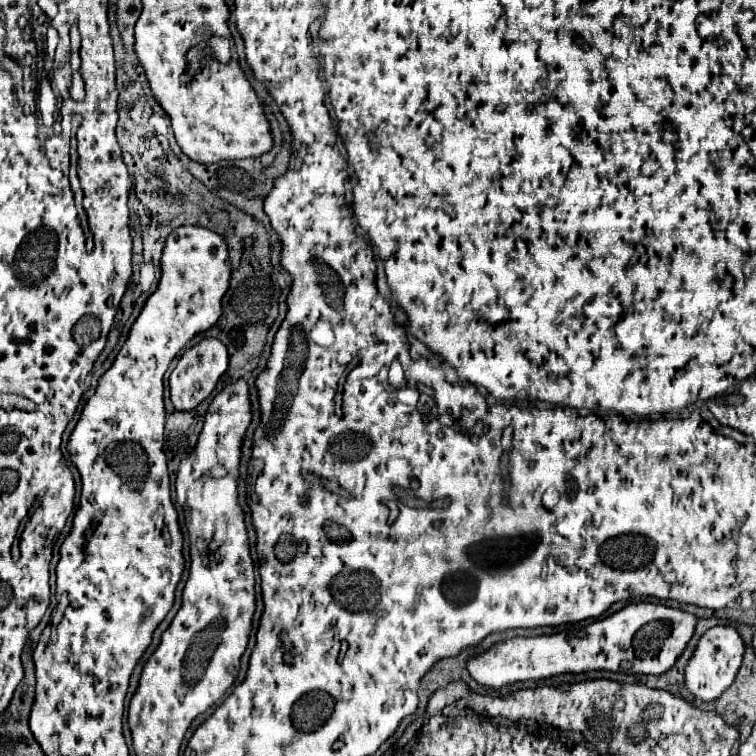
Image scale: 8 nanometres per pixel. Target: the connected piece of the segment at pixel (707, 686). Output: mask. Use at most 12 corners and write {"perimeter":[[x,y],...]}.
{"perimeter":[[732,626],[698,640],[686,690],[716,700],[734,682],[744,642]]}

